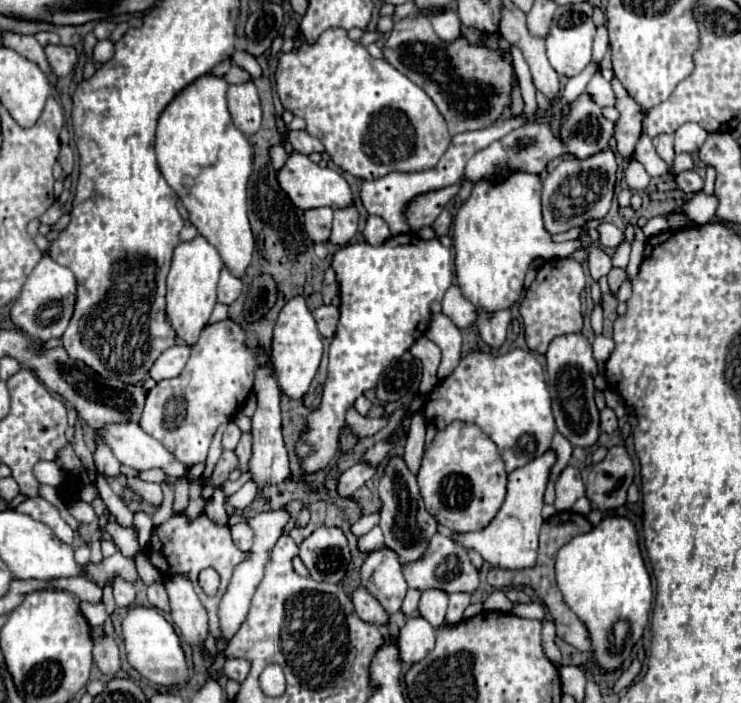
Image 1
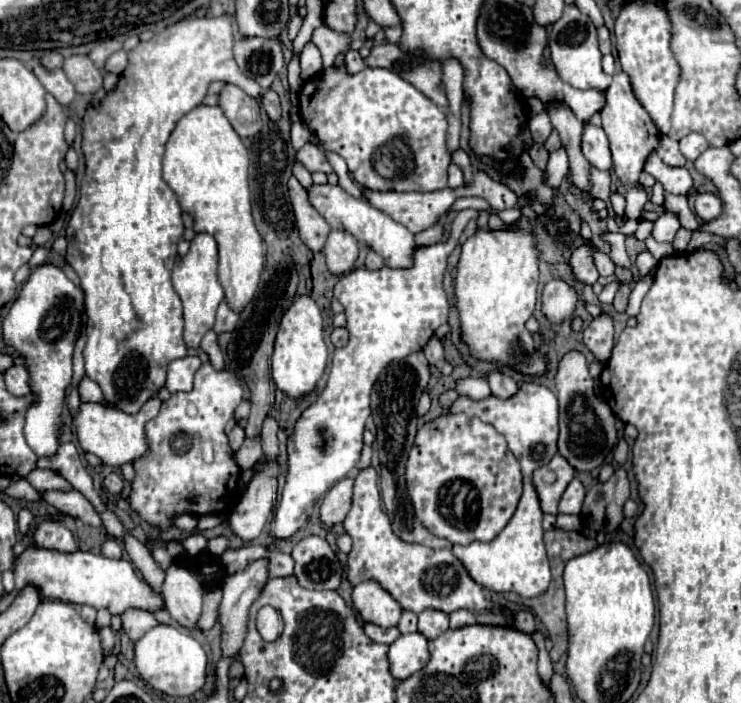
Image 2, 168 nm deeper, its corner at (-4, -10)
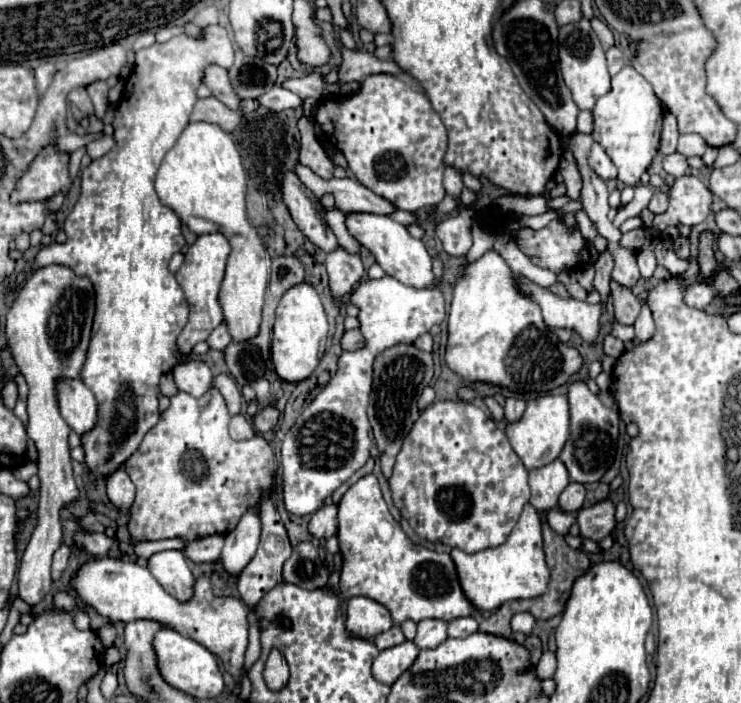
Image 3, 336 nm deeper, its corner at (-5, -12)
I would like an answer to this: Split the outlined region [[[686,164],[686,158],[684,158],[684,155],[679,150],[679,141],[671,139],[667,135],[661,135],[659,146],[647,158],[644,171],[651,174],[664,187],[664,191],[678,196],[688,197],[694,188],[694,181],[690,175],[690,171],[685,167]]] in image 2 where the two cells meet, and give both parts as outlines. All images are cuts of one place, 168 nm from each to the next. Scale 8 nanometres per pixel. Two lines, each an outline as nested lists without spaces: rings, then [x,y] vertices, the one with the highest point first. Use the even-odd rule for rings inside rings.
[[[661,135],[656,154],[668,166],[685,167],[687,164],[686,158],[680,153],[679,141],[671,139],[667,135]]]
[[[656,151],[647,158],[644,171],[651,174],[664,187],[664,191],[671,194],[688,197],[694,188],[693,178],[686,167],[664,164]]]

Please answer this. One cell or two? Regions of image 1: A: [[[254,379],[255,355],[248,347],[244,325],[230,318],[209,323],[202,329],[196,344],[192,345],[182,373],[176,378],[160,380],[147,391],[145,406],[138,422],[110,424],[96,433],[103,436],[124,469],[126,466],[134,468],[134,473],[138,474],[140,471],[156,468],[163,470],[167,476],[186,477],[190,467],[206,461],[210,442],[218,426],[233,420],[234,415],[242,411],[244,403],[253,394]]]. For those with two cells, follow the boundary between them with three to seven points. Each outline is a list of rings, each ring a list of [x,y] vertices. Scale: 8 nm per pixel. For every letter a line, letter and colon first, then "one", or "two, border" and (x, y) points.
A: two, border (138, 422), (149, 435), (157, 439), (177, 459), (191, 466)

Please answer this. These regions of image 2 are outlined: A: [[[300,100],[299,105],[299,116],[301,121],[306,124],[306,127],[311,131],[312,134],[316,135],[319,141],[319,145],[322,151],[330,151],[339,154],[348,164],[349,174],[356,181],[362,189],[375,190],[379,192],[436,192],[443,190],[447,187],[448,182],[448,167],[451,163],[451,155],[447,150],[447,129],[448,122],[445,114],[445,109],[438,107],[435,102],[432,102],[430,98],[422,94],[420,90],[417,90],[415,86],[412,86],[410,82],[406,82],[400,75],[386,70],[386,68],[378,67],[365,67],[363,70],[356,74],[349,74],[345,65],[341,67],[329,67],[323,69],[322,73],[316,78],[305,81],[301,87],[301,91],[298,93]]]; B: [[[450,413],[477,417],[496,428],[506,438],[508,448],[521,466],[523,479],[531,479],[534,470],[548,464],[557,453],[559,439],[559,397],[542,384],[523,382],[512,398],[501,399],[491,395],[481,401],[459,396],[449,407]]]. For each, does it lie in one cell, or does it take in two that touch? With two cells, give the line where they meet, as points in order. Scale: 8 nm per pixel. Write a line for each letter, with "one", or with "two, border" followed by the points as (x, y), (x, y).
A: one
B: one

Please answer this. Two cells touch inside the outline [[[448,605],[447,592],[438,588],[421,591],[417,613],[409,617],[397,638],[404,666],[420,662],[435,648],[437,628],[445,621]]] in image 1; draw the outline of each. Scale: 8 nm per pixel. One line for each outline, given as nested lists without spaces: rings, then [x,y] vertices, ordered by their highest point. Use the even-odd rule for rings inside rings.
[[[429,588],[421,591],[417,613],[437,629],[445,621],[448,605],[449,594],[447,592],[440,591],[438,588]]]
[[[418,613],[409,617],[407,621],[400,629],[397,638],[400,659],[406,667],[420,662],[432,652],[436,645],[437,634],[437,629]]]

